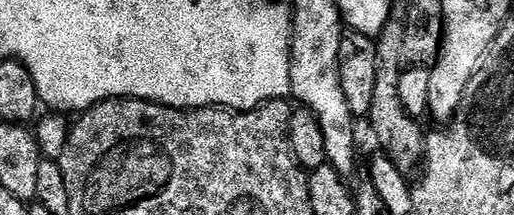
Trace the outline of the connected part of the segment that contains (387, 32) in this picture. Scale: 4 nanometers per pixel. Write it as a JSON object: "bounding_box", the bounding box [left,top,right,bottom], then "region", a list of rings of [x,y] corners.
{"bounding_box":[369,16,425,172],"region":[[[393,16],[379,33],[375,43],[377,48],[377,92],[373,94],[373,108],[369,115],[369,123],[375,129],[379,142],[386,153],[398,164],[404,172],[418,171],[425,153],[425,130],[419,127],[420,123],[409,116],[401,102],[399,81],[403,79],[403,41],[405,40],[404,19]]]}

